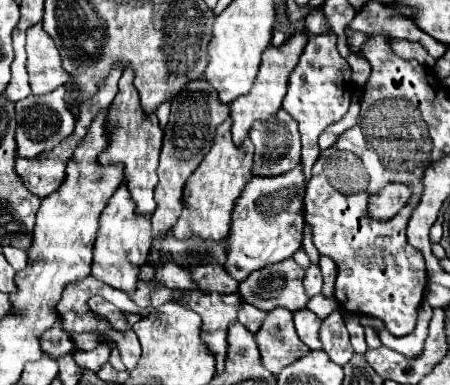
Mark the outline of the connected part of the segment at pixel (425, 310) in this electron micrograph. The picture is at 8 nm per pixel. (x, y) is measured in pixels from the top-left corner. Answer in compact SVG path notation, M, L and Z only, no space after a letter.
M424 303L420 307L420 315L418 315L418 323L416 323L416 329L406 335L406 337L394 337L392 333L388 333L386 329L378 331L378 337L382 341L384 347L390 347L398 353L402 353L404 357L408 359L414 359L422 353L424 349L424 339L426 339L426 333L428 333L428 323L430 323L430 317L432 317L432 307L428 303Z

